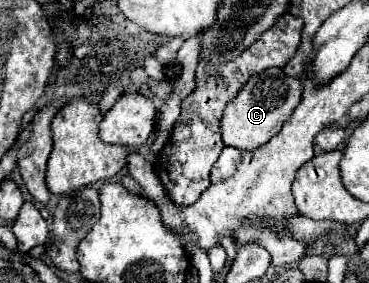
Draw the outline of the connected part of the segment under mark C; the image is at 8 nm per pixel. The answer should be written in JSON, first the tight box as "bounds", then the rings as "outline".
{"bounds":[221,68,303,150],"outline":[[[267,68],[247,80],[243,90],[233,102],[227,104],[221,130],[225,146],[235,146],[239,150],[255,150],[269,138],[279,134],[281,126],[291,118],[295,106],[301,102],[303,84],[297,78],[289,78],[281,68]]]}

